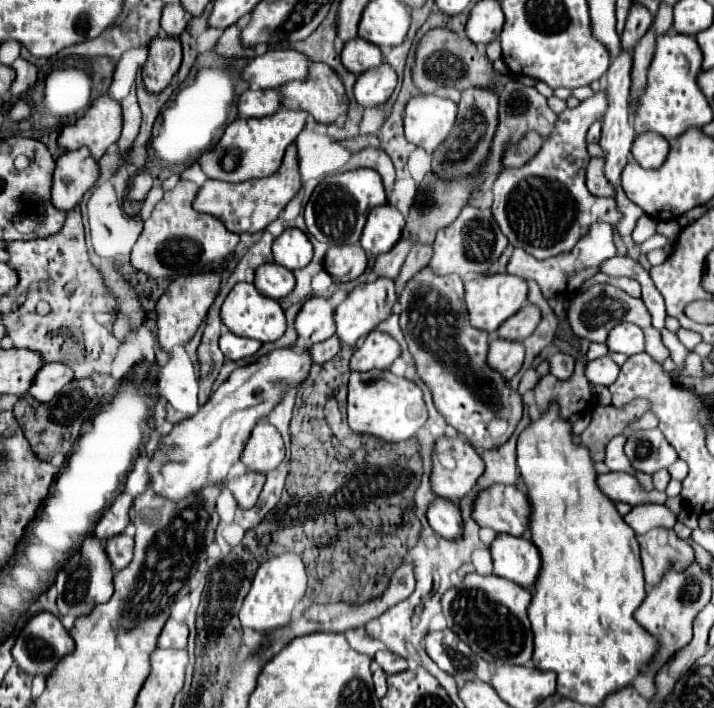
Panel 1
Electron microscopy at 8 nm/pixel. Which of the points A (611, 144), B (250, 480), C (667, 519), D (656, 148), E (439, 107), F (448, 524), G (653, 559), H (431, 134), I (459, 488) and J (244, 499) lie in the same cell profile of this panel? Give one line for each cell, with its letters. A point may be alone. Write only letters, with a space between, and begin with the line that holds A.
A
B J
C
D
E H
F
G
I

